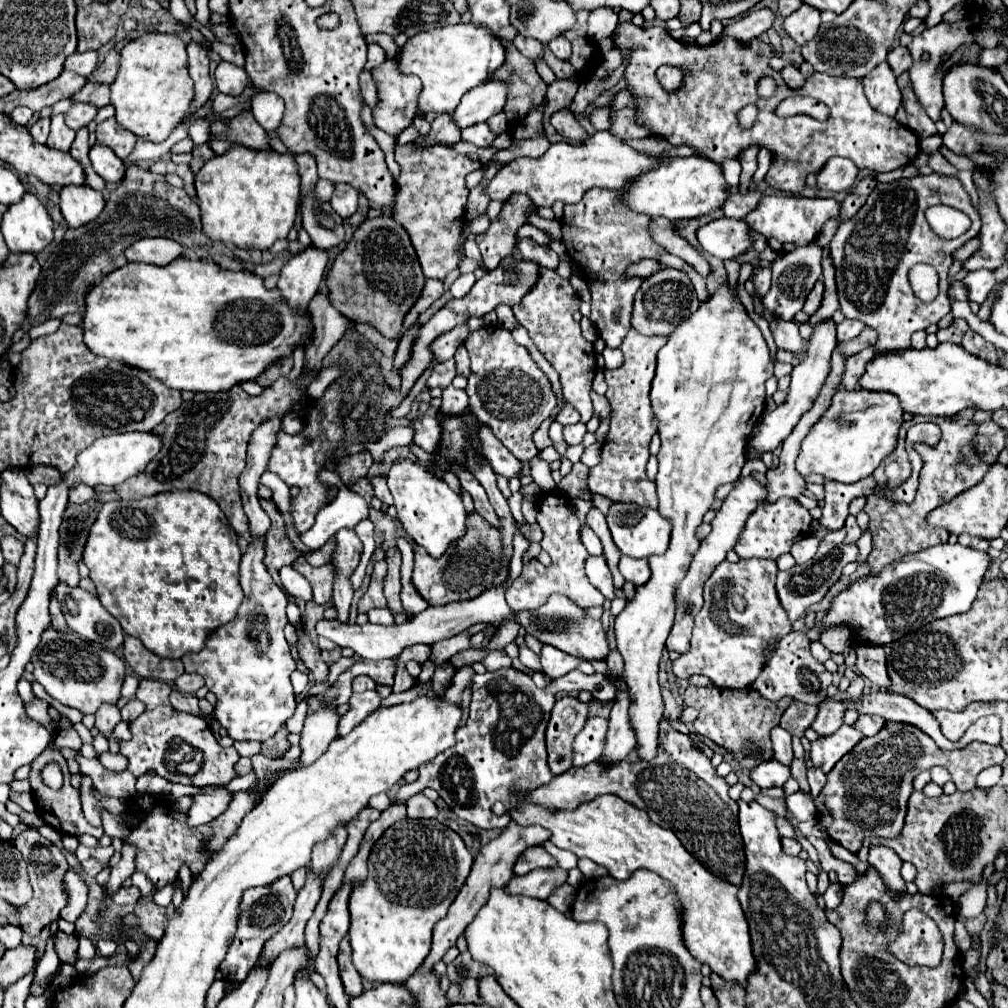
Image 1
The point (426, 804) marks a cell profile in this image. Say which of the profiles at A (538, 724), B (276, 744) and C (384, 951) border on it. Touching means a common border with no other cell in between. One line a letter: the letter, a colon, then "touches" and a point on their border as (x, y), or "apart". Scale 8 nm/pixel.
A: touches (413, 794)
B: apart
C: touches (421, 818)

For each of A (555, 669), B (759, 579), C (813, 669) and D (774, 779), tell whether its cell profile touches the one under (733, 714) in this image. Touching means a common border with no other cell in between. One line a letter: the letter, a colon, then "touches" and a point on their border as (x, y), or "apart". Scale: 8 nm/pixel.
A: apart
B: touches (731, 688)
C: touches (768, 699)
D: touches (760, 761)

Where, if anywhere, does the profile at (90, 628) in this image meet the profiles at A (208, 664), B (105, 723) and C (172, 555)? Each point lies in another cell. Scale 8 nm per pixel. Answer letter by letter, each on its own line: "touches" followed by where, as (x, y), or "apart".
A: apart
B: apart
C: touches (110, 614)

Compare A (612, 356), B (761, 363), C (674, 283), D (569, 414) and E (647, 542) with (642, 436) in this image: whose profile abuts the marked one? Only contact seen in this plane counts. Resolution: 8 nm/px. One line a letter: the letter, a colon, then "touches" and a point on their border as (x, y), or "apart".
A: touches (622, 361)
B: touches (651, 384)
C: touches (649, 335)
D: apart
E: touches (637, 502)

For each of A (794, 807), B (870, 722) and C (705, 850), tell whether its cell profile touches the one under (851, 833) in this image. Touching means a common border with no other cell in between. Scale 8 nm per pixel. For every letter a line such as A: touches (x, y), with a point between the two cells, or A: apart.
A: touches (815, 808)
B: touches (876, 733)
C: apart

